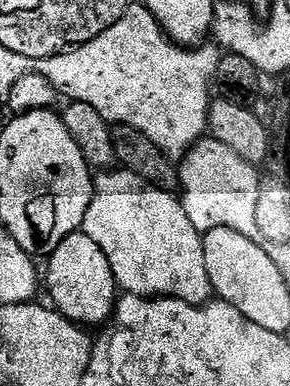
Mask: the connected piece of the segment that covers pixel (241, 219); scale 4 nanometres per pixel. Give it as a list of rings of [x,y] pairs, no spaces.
[[[205,138],[182,157],[178,171],[186,215],[200,233],[229,228],[238,230],[238,234],[246,234],[251,240],[260,240],[257,211],[262,176],[256,173],[259,172],[257,165],[247,164],[237,152],[230,150],[230,146],[224,146],[215,138]]]

